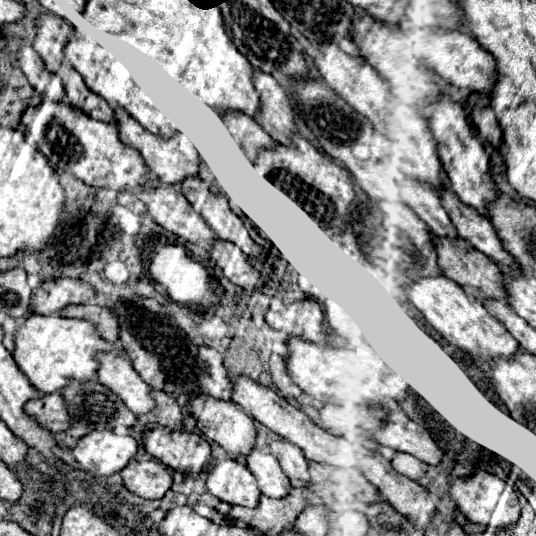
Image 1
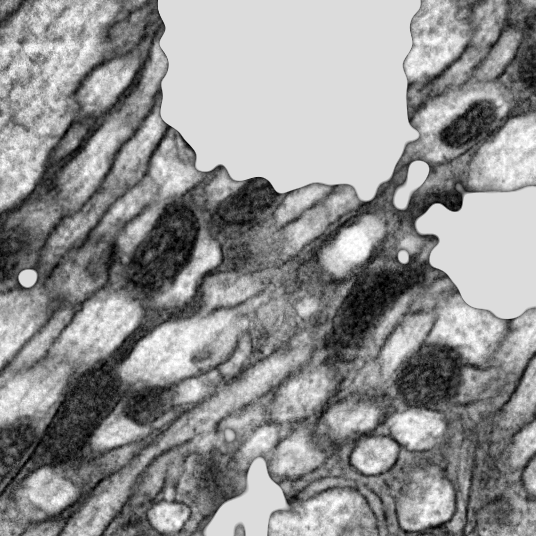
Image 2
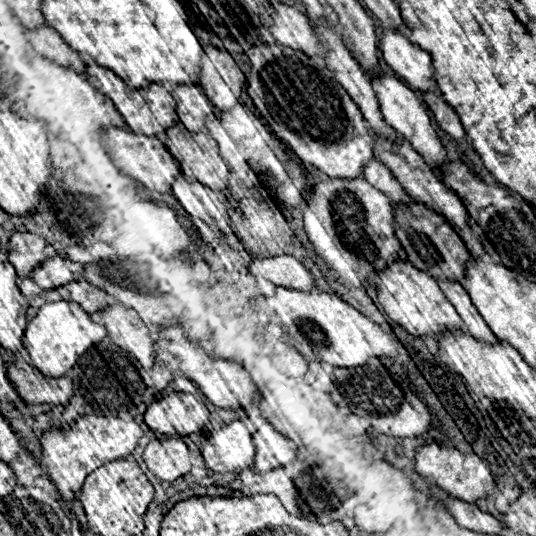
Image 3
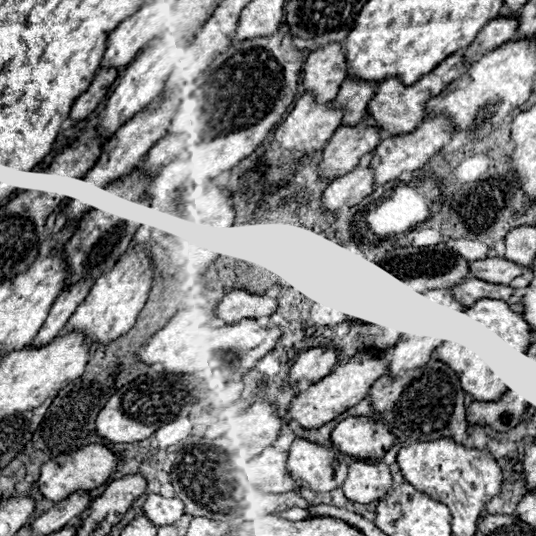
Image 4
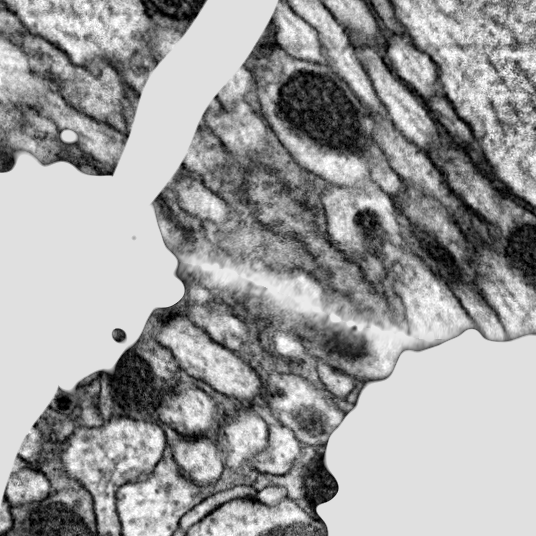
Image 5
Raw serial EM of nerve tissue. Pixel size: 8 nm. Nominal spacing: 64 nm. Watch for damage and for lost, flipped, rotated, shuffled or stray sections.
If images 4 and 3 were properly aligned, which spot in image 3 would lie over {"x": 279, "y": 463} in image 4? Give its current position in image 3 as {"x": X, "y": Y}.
{"x": 255, "y": 440}

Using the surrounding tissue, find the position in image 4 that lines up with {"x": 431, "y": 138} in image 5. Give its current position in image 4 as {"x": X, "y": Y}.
{"x": 117, "y": 106}

